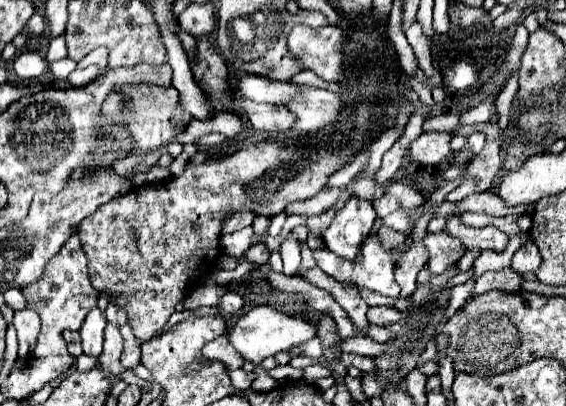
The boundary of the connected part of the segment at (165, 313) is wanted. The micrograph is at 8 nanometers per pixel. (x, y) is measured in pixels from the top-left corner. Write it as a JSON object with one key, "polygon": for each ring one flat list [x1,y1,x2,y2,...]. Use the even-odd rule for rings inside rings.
{"polygon":[[261,141,247,149,241,149,223,159,209,159,207,163,189,163,181,177,171,179,167,185,143,185,137,187,111,203,103,205,97,213,89,215,79,225,81,249,89,261,91,285,99,295,107,295,109,301,117,301,127,311,129,325,137,341,149,343,163,333,165,323,175,313,175,307,185,299,193,277,201,277,201,271,193,271,199,261,213,265,219,257,221,223,233,213,249,209,247,203,261,203,261,215,279,215,289,203,305,201,315,197,327,183,327,179,351,159,349,153,333,153,325,145,313,147,307,141,299,145,283,145,275,141]]}

